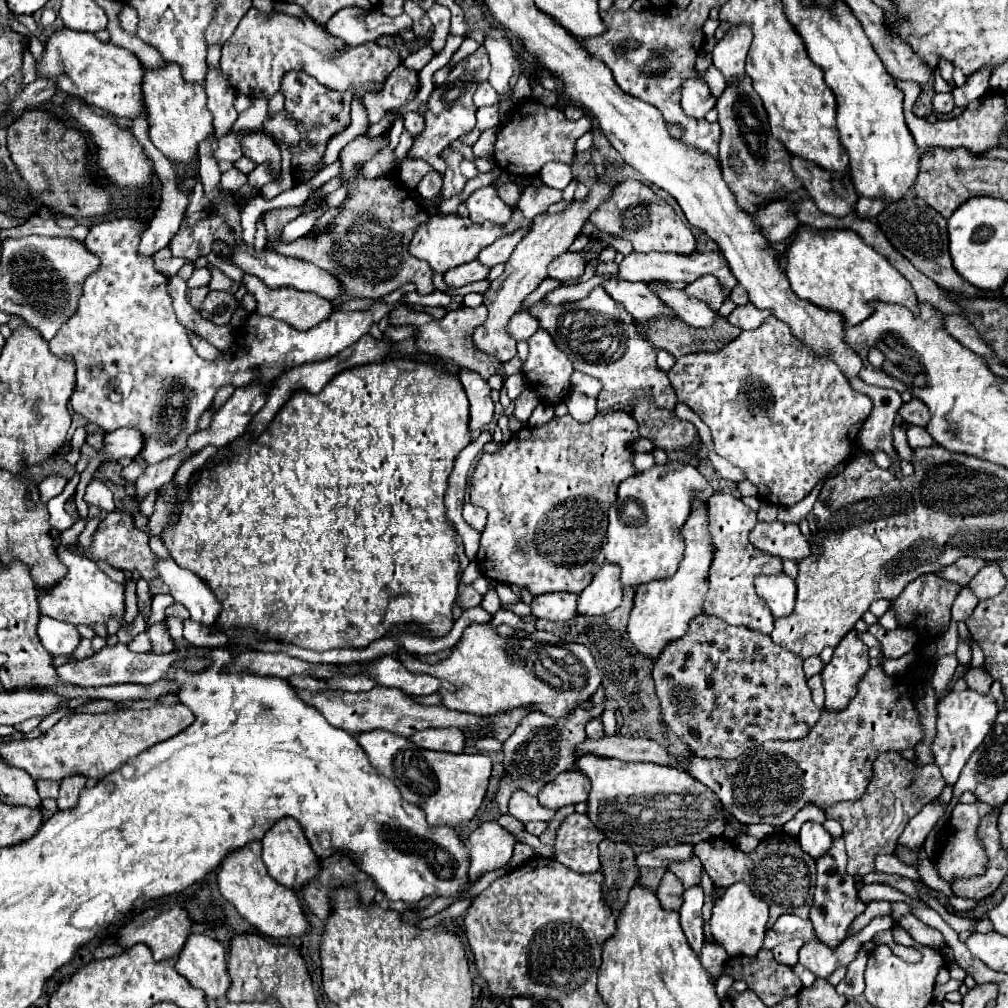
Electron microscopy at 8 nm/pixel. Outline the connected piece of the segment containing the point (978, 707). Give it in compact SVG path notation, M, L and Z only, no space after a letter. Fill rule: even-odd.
M964 690L964 692L950 692L942 700L942 708L938 706L938 736L934 742L934 760L942 770L946 784L954 786L966 760L970 754L982 744L986 734L990 732L994 720L998 716L998 706L992 696Z

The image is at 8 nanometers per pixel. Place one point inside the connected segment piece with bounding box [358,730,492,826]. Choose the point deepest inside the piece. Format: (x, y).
(449, 787)

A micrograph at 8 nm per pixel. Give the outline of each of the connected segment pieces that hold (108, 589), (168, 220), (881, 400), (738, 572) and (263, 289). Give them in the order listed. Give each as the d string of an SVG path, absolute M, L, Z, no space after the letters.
M84 520L74 522L74 526L66 532L62 532L60 542L58 542L58 558L64 562L64 566L68 568L66 578L62 580L62 584L54 586L50 594L46 592L38 592L38 604L40 604L40 612L46 616L52 616L56 620L74 624L74 626L94 626L94 624L106 624L110 618L120 620L120 626L124 626L124 586L110 580L96 562L86 560L74 552L70 552L70 546L74 546L78 542L78 534L84 530Z
M141 114L138 118L134 119L133 126L131 128L134 137L140 142L144 151L148 154L151 160L154 162L154 166L156 168L156 173L161 180L161 202L157 208L156 216L152 218L152 222L148 224L148 228L144 230L144 234L142 234L142 240L140 240L140 246L138 246L138 250L140 250L140 254L144 256L144 254L148 254L148 256L152 256L152 254L156 254L158 250L162 250L164 246L168 246L168 242L170 242L170 238L172 238L172 234L175 234L179 226L183 220L185 209L189 204L188 197L182 193L177 187L176 182L176 173L170 160L168 160L150 141L148 136L148 121L147 115Z
M858 376L850 378L850 386L862 394L868 394L874 402L872 414L868 416L866 424L862 426L858 434L858 444L866 452L872 452L872 448L882 448L894 460L894 468L890 468L890 472L898 472L900 464L896 458L896 450L892 446L892 424L894 424L898 408L902 406L900 394L896 390L866 386Z
M726 492L714 494L708 500L708 516L710 516L710 538L712 538L714 560L708 572L708 594L704 600L704 614L716 616L726 624L746 626L770 634L774 626L774 618L766 602L756 594L754 578L762 574L764 576L782 574L782 558L762 552L750 544L748 534L758 522L756 512L750 510L734 494L726 494Z
M244 276L242 284L248 288L250 294L256 296L256 302L258 302L258 308L256 312L262 314L262 316L272 316L276 320L282 320L286 324L290 324L292 328L304 332L304 330L310 330L314 328L316 324L324 322L330 318L330 314L334 312L332 304L324 298L320 298L318 294L314 292L300 292L300 290L294 290L294 288L270 288L266 286L262 280L258 280L256 276Z

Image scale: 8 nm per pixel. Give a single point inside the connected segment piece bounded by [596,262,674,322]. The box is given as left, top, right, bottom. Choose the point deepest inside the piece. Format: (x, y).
(636, 297)

